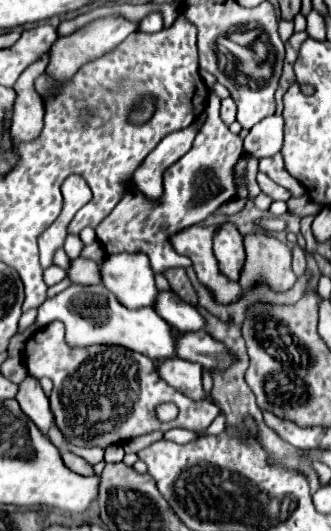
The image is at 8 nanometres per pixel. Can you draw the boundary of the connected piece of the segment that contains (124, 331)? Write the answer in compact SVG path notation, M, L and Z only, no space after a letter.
M72 284L58 296L46 300L38 308L36 324L40 328L48 326L50 322L60 320L66 326L66 340L72 346L92 346L92 344L116 344L124 346L128 350L140 352L154 360L156 364L176 358L176 336L172 332L172 326L156 314L152 308L140 308L140 310L128 310L124 308L108 288L100 286L76 286Z

